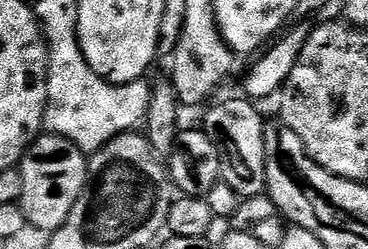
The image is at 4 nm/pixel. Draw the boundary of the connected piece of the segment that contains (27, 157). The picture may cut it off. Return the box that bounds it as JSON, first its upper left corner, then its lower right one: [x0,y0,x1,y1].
[18,133,89,232]

